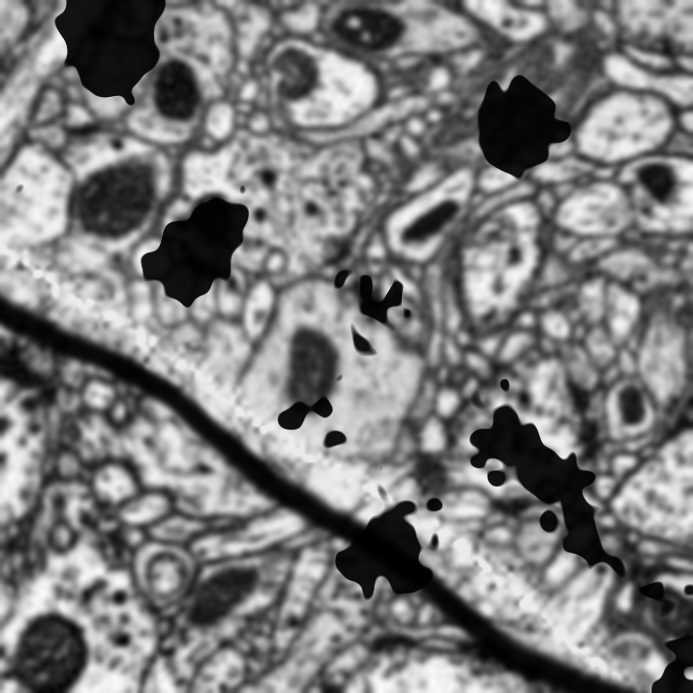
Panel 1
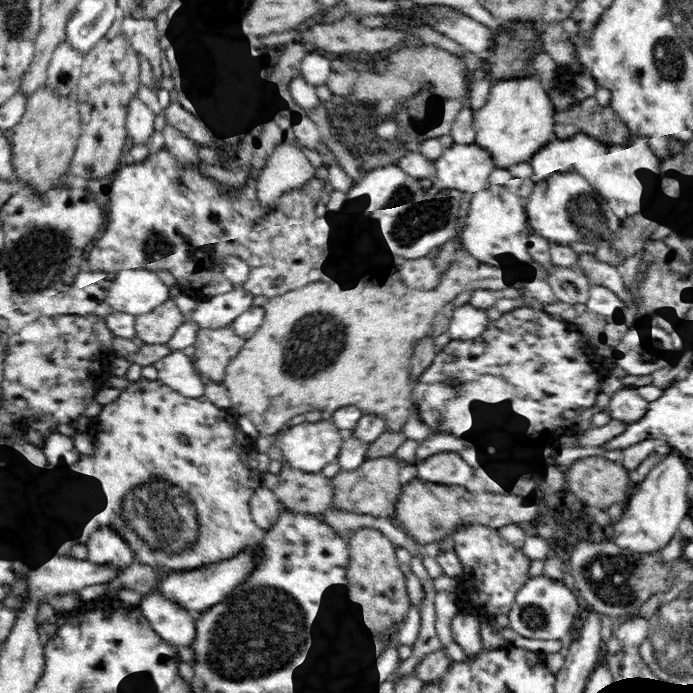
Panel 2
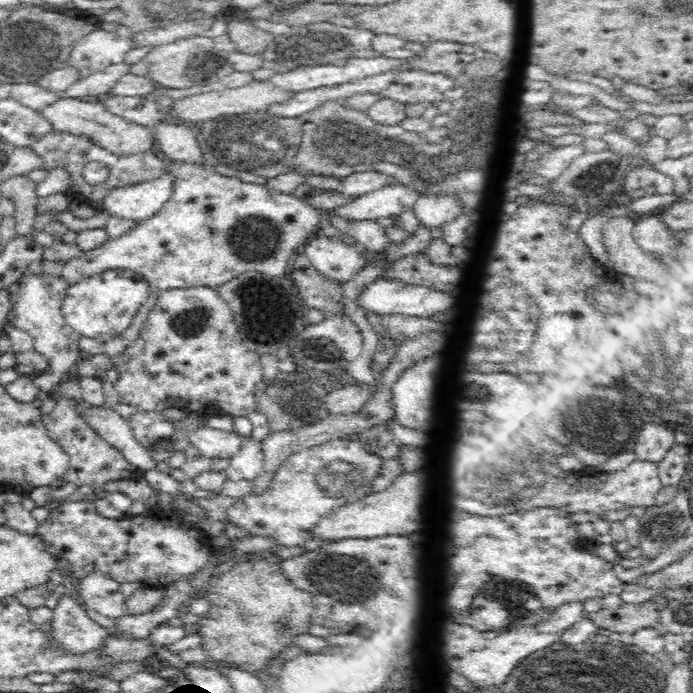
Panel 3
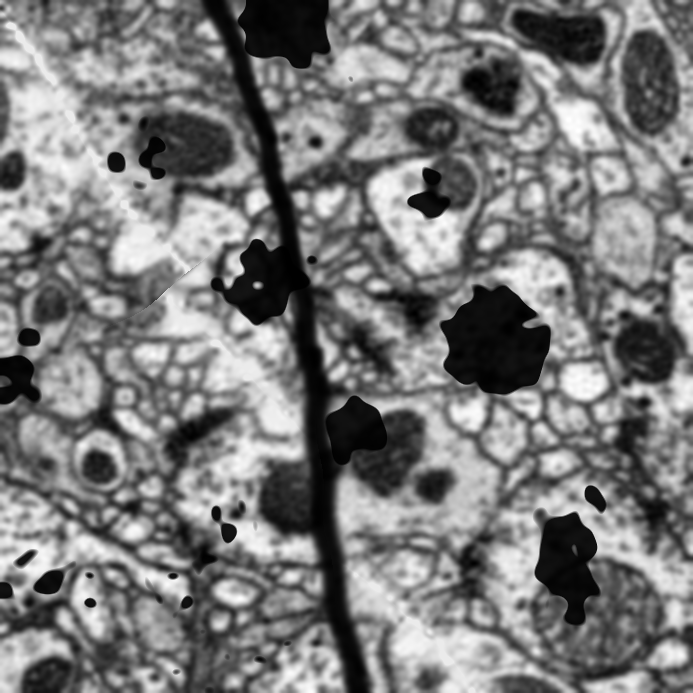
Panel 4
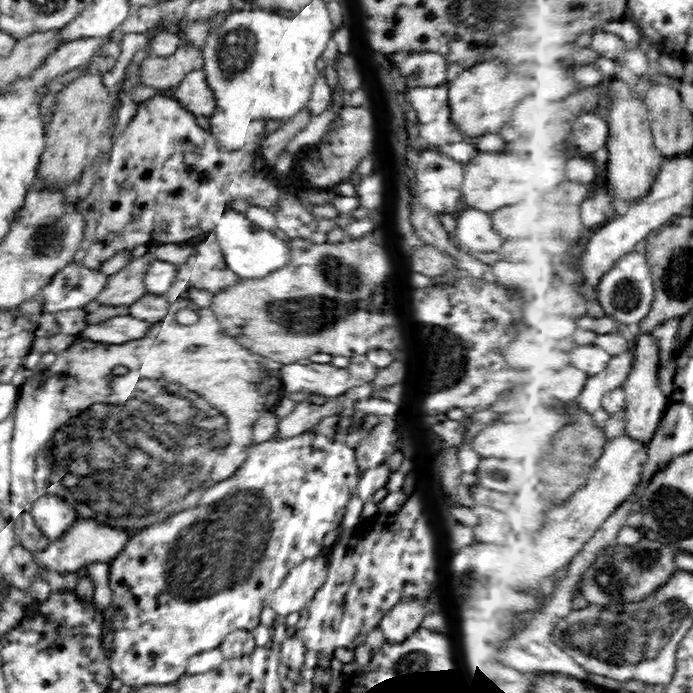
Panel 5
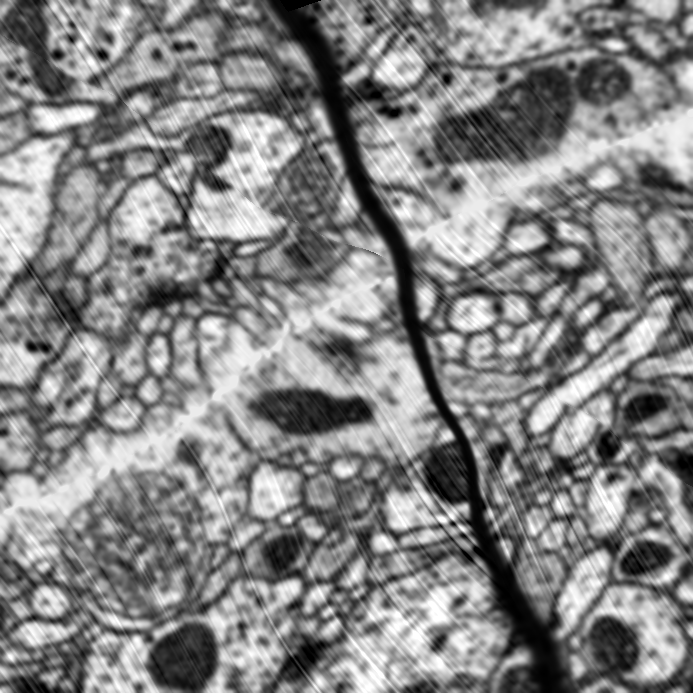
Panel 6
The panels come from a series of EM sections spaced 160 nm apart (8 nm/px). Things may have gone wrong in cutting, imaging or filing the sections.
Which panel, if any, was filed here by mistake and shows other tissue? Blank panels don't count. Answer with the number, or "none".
3

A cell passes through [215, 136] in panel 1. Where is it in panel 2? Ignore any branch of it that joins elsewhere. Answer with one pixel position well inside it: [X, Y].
[140, 122]

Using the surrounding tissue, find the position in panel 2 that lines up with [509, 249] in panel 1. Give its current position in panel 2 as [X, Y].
[507, 240]

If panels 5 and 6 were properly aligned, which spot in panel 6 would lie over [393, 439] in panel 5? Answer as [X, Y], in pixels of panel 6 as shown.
[337, 570]

